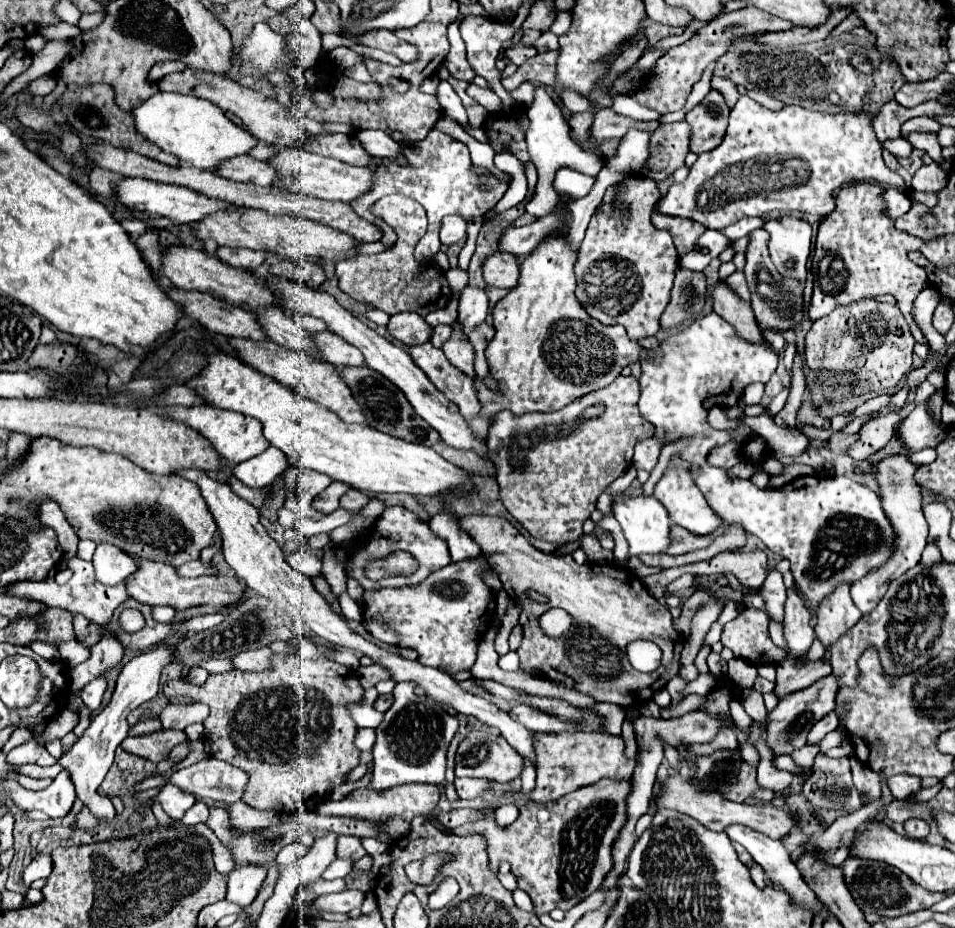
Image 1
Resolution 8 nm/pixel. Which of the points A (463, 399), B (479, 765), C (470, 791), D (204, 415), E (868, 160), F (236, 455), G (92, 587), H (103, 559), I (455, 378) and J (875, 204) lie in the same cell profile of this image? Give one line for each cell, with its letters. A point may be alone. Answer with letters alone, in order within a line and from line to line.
A I
B
C
D F
E
G
H
J

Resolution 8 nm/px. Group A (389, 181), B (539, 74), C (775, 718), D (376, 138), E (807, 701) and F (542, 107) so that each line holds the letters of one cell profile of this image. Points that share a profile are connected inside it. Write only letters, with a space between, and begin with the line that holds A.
A
B
C E
D
F

